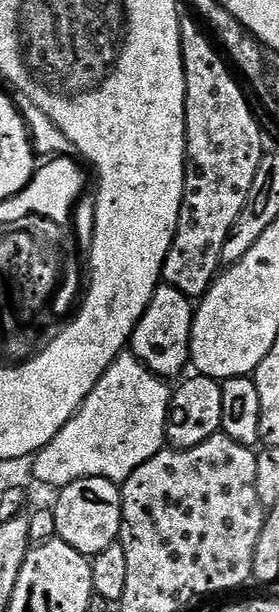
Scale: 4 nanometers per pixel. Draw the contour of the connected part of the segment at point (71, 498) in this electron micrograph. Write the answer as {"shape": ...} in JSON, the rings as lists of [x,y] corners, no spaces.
{"shape":[[[87,477],[65,485],[59,490],[60,497],[54,504],[56,537],[70,543],[74,551],[93,559],[111,545],[117,544],[120,536],[123,507],[120,505],[121,486],[104,477]]]}

